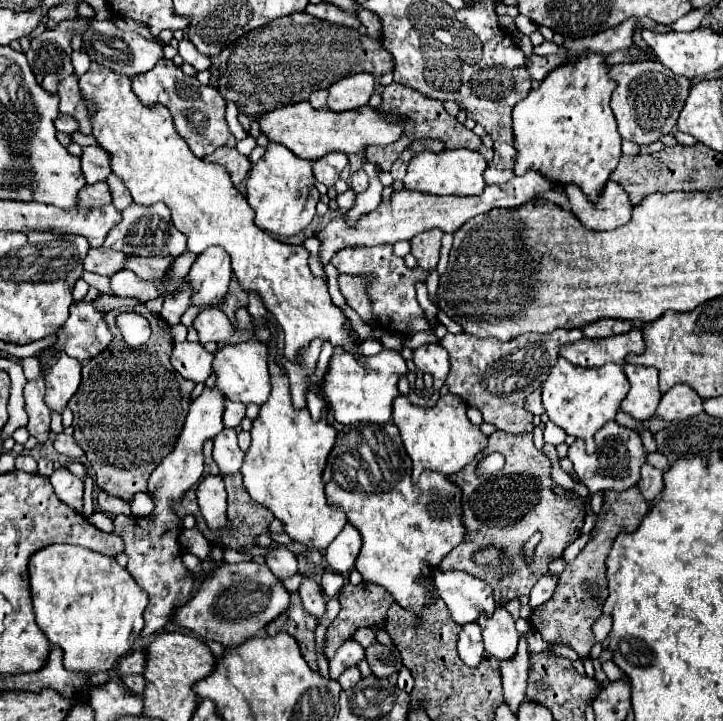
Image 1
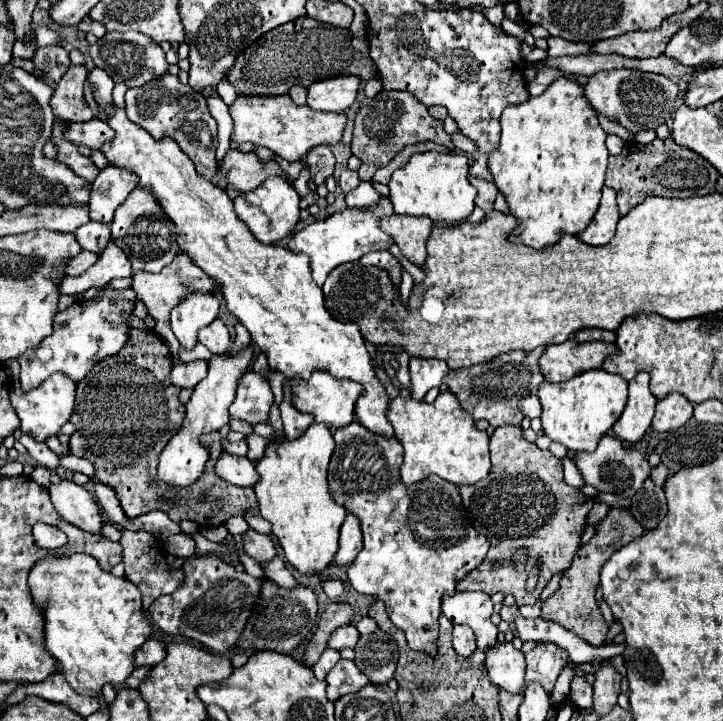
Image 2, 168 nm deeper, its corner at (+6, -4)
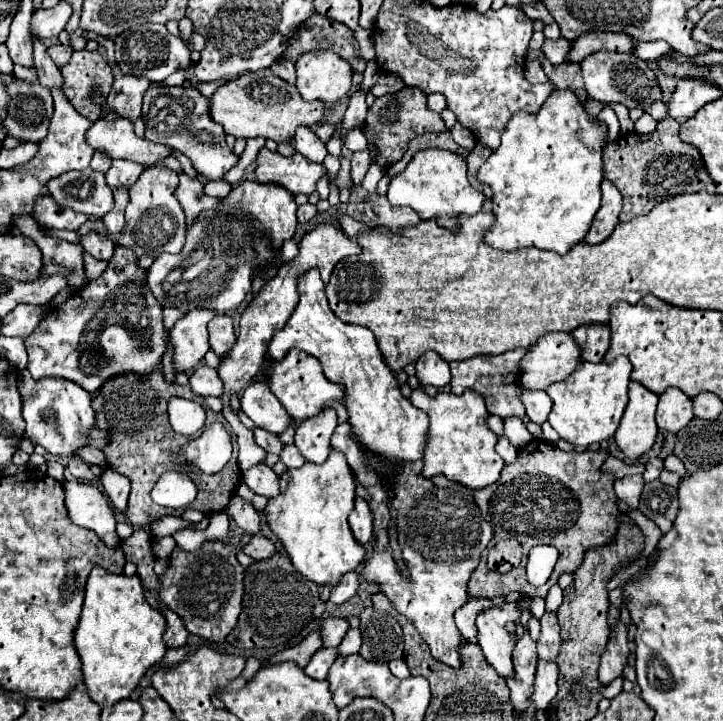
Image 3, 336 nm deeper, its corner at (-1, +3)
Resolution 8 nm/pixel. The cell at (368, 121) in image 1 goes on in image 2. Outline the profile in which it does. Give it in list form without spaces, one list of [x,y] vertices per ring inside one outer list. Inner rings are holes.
[[[237,96],[237,100],[229,106],[229,112],[235,124],[231,136],[233,142],[251,142],[255,146],[265,146],[287,162],[303,160],[315,146],[339,144],[347,126],[345,114],[325,114],[311,110],[309,106],[297,106],[289,96]]]

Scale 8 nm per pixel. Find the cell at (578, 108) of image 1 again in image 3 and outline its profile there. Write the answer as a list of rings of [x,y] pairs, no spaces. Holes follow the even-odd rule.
[[[554,91],[546,103],[540,107],[538,113],[528,115],[524,111],[514,113],[512,121],[508,123],[506,131],[502,133],[502,145],[488,157],[488,161],[478,169],[478,181],[482,185],[488,185],[492,189],[492,213],[494,213],[494,223],[492,227],[486,231],[484,235],[484,243],[488,243],[494,249],[502,249],[502,251],[518,251],[522,247],[538,247],[538,249],[548,249],[548,251],[556,251],[560,255],[568,253],[576,243],[584,241],[584,235],[588,233],[592,219],[596,215],[596,211],[600,209],[600,183],[602,183],[602,151],[604,151],[604,143],[606,143],[606,125],[594,121],[584,107],[580,105],[576,93],[572,91]]]

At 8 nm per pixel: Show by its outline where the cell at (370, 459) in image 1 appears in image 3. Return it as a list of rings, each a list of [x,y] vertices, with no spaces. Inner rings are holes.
[[[342,423],[336,427],[334,435],[332,435],[332,447],[336,447],[338,451],[344,453],[350,469],[354,471],[356,475],[356,481],[360,481],[368,493],[372,495],[372,503],[370,503],[370,509],[374,513],[374,531],[376,531],[376,545],[374,545],[374,551],[370,555],[370,559],[364,563],[364,569],[362,569],[362,577],[370,583],[376,583],[380,587],[380,591],[392,601],[394,609],[400,611],[404,617],[408,617],[418,633],[422,635],[422,639],[428,643],[430,651],[432,651],[432,657],[436,657],[438,661],[454,667],[454,669],[460,669],[462,661],[460,661],[460,645],[466,643],[464,637],[460,637],[456,625],[454,625],[454,613],[456,609],[460,609],[466,601],[468,601],[468,581],[470,581],[470,575],[474,573],[474,569],[478,567],[480,563],[480,557],[482,557],[482,551],[488,547],[494,531],[492,531],[492,525],[480,517],[476,517],[476,503],[474,503],[474,497],[472,497],[472,489],[464,489],[460,483],[454,483],[454,481],[448,481],[444,475],[434,475],[430,479],[426,479],[422,475],[422,463],[420,461],[412,461],[412,463],[404,463],[404,465],[396,465],[394,471],[396,471],[396,477],[392,479],[392,489],[396,493],[394,497],[394,509],[398,509],[398,521],[396,523],[402,523],[400,527],[404,527],[408,523],[408,519],[420,519],[422,523],[430,521],[432,517],[432,523],[436,521],[438,525],[432,525],[432,531],[430,535],[424,533],[424,527],[422,527],[422,535],[416,535],[414,539],[408,539],[408,533],[404,529],[400,529],[400,545],[402,545],[402,555],[404,555],[404,561],[408,565],[408,571],[410,571],[410,577],[402,577],[396,569],[396,561],[392,559],[392,549],[388,545],[388,525],[390,525],[390,511],[388,511],[388,493],[384,491],[382,487],[382,477],[384,477],[384,465],[380,465],[378,459],[374,457],[368,457],[366,451],[362,451],[362,447],[350,439],[350,425],[348,423]]]

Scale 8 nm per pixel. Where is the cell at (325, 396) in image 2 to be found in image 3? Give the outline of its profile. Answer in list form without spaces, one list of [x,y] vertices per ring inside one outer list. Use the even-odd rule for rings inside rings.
[[[290,349],[282,361],[272,361],[262,375],[266,377],[272,393],[280,399],[280,403],[286,407],[292,419],[304,421],[314,415],[324,407],[326,401],[336,401],[344,395],[344,387],[338,383],[332,383],[324,377],[322,369],[318,367],[318,361],[298,349]]]

